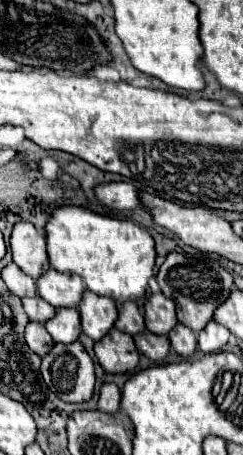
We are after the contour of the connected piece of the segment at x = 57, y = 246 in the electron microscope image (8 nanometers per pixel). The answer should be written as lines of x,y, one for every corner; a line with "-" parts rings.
57,207
45,227
51,265
61,273
79,275
95,295
113,299
117,305
143,299
147,283
155,275
155,241
131,221
117,221
83,207

